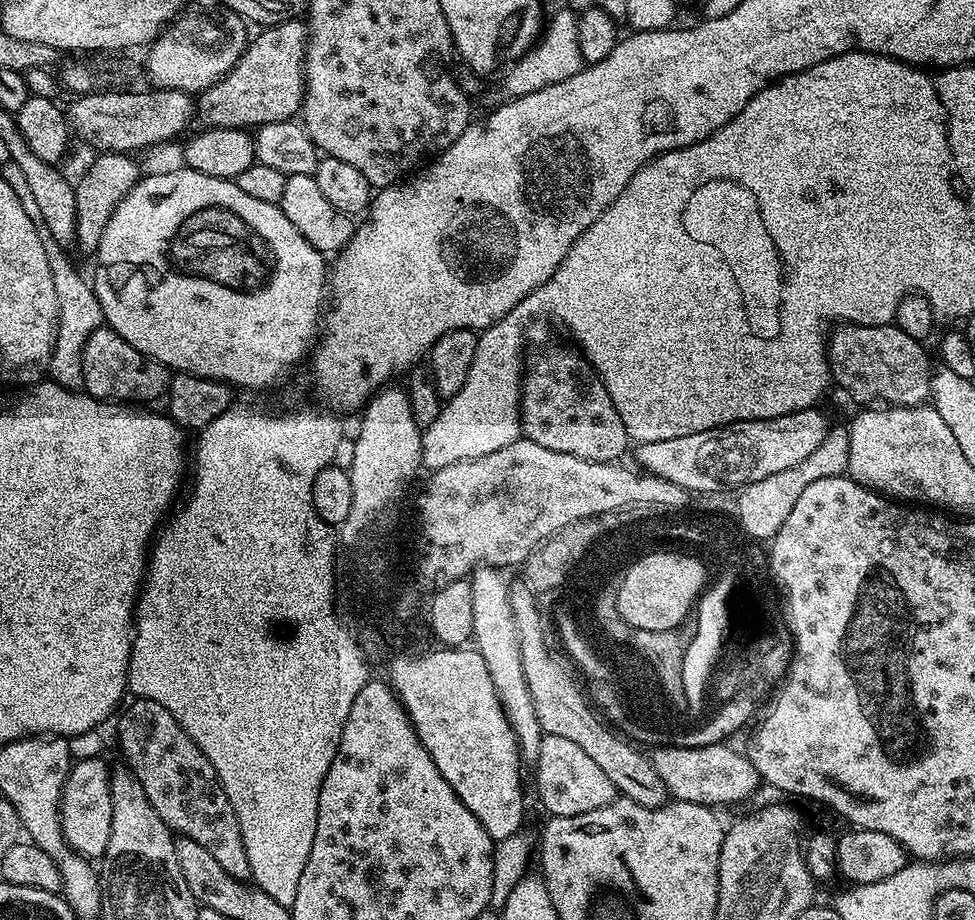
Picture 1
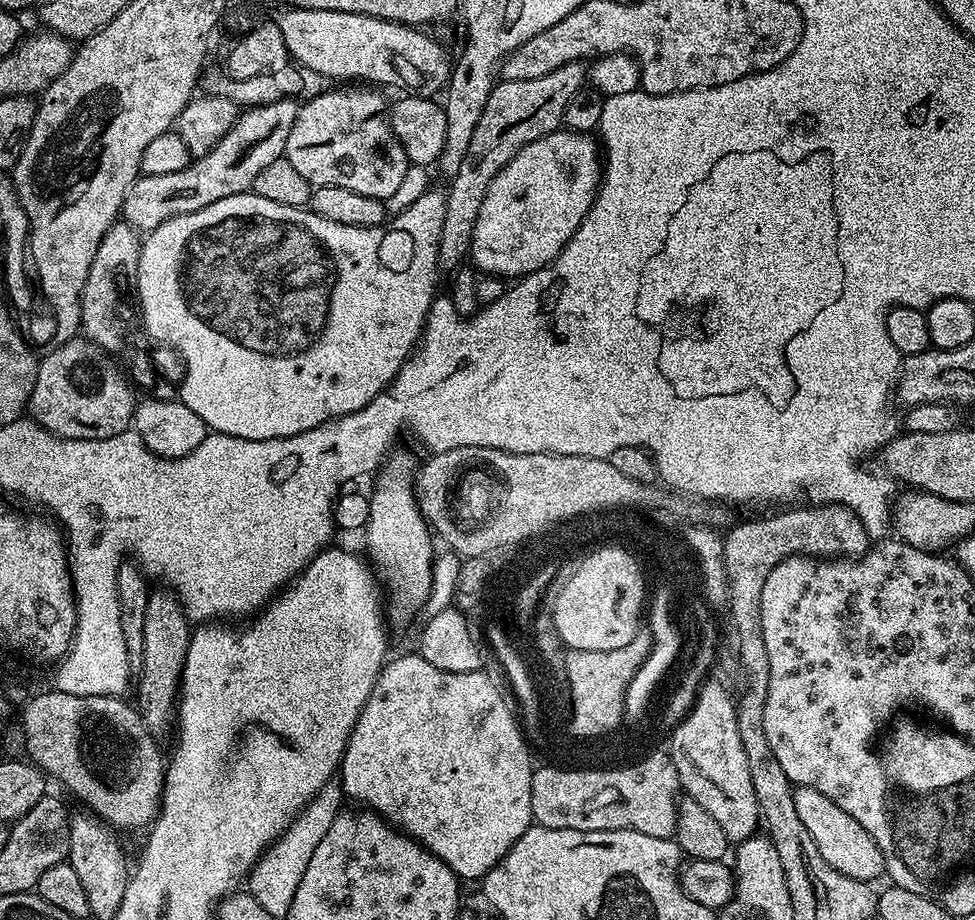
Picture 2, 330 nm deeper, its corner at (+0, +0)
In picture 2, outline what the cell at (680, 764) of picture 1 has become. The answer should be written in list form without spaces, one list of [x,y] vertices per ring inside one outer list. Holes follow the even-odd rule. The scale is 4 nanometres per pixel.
[[[796,786],[793,787],[792,793],[794,807],[798,809],[798,818],[802,818],[802,826],[810,830],[810,838],[814,838],[818,854],[822,854],[822,858],[826,858],[826,862],[834,866],[834,870],[855,880],[869,882],[876,882],[879,876],[885,875],[882,850],[878,850],[874,838],[870,838],[870,834],[866,834],[866,830],[862,830],[862,826],[858,826],[858,822],[854,822],[854,818],[846,814],[846,810],[842,810],[842,806],[830,802],[830,798],[826,798],[826,794],[816,788]]]

